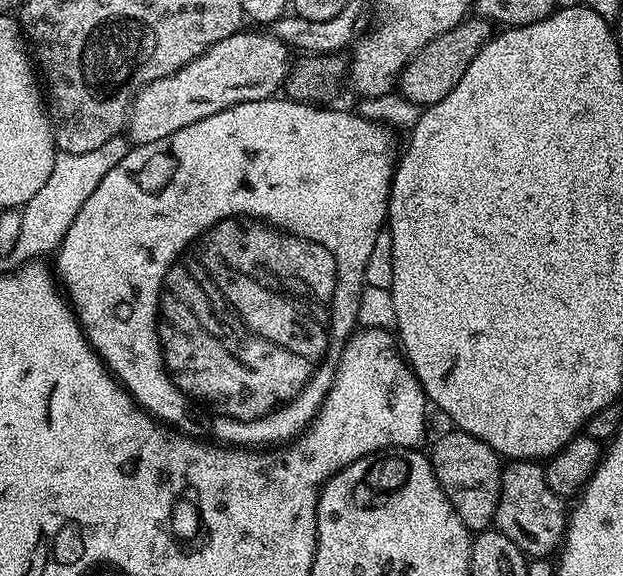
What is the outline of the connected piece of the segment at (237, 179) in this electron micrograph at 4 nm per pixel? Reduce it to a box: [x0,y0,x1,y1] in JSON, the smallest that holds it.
[53,96,397,448]

